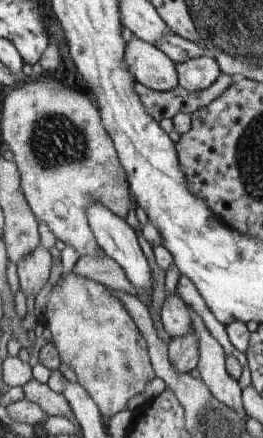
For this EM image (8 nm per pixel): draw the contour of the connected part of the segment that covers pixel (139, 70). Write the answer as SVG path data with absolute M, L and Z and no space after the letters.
M133 37L126 46L124 60L136 82L153 91L169 91L179 84L175 62L160 48Z

